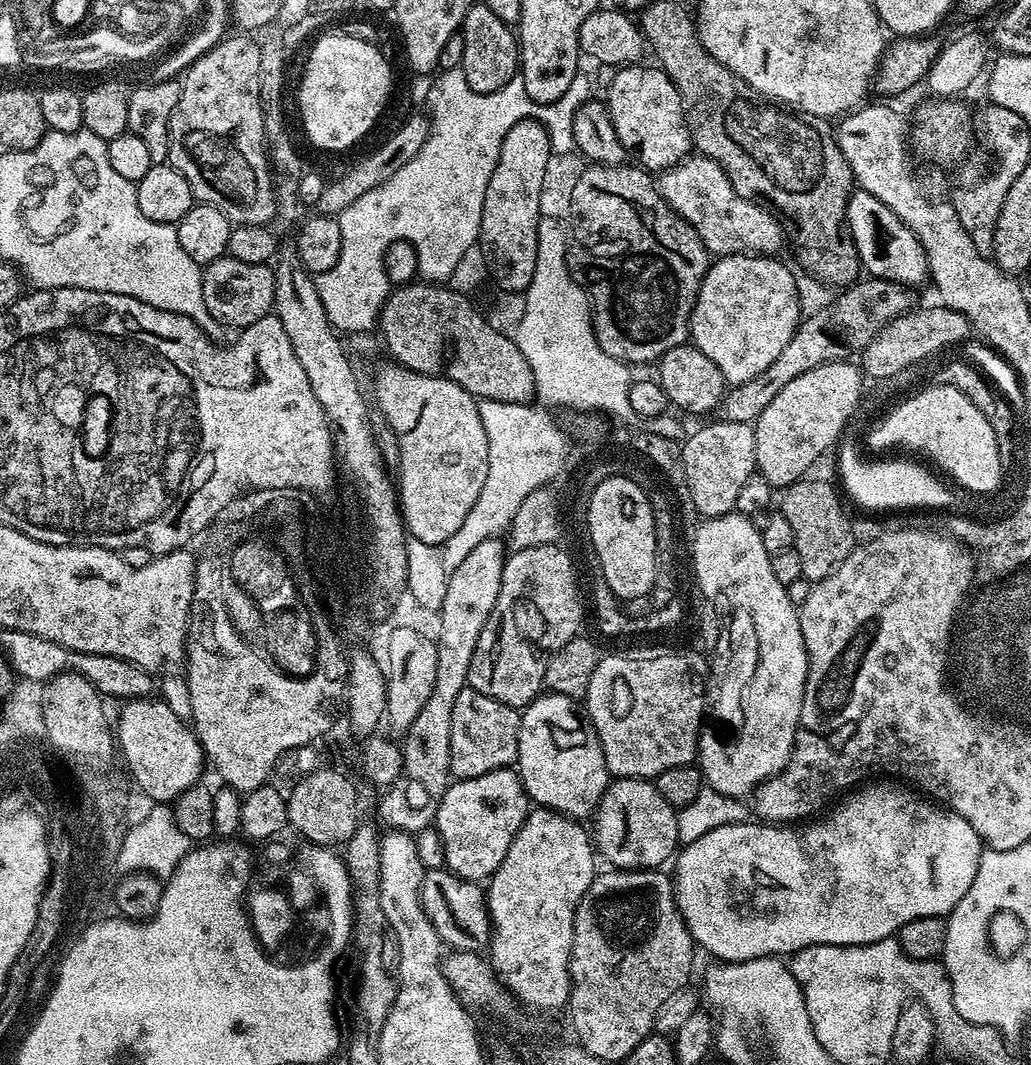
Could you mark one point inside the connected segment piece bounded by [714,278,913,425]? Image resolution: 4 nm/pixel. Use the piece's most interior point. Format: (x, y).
(854, 317)

